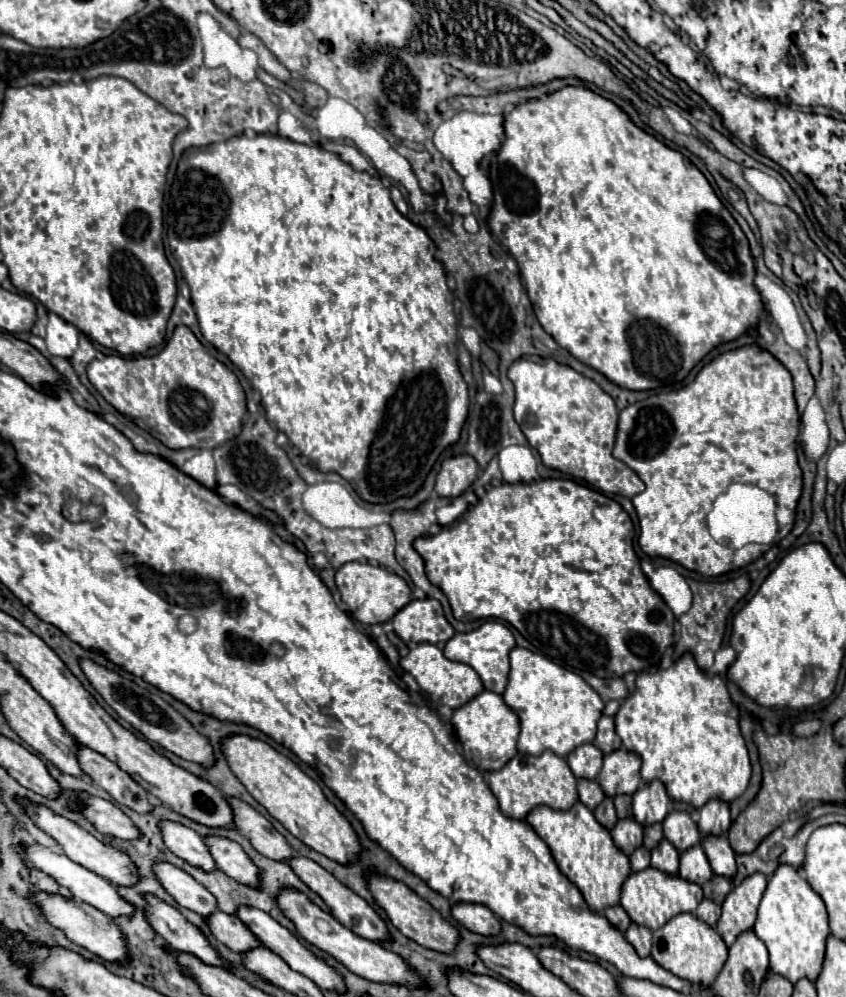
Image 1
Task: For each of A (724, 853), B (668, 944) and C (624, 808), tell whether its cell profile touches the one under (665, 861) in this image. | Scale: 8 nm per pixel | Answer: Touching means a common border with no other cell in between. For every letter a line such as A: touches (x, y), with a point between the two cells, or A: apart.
A: apart
B: apart
C: apart

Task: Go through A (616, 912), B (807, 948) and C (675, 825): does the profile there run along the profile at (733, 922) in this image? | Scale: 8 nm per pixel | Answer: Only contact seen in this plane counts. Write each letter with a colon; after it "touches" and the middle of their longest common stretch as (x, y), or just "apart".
A: apart
B: touches (758, 903)
C: apart

